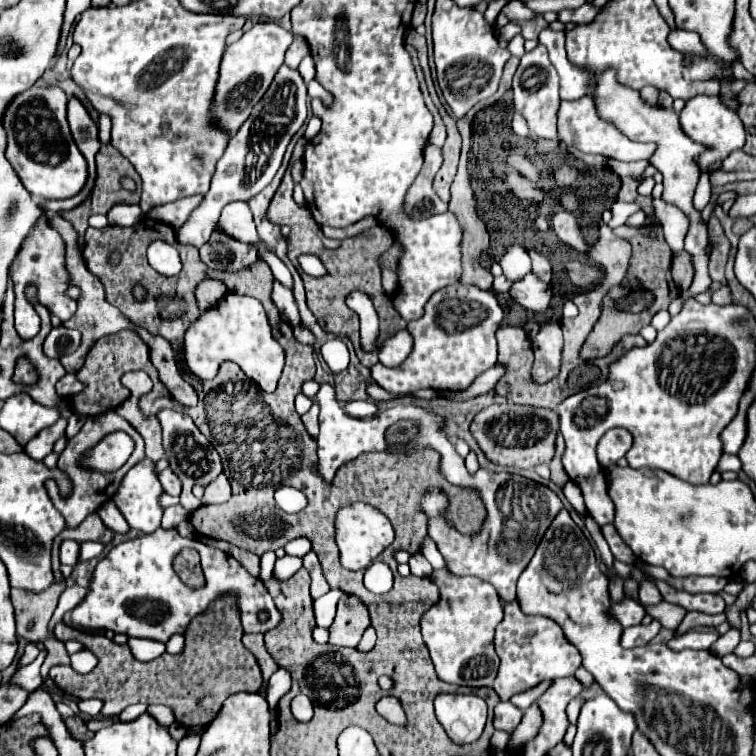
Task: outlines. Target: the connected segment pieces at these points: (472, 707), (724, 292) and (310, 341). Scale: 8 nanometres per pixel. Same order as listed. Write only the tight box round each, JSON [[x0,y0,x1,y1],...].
[[435,693,487,743],[711,285,733,305],[293,323,315,347]]

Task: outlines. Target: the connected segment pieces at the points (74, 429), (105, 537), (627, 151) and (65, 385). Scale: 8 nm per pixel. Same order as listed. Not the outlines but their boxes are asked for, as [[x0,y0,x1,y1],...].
[[66,413,86,440],[61,513,115,545],[557,97,655,161],[57,373,83,397]]

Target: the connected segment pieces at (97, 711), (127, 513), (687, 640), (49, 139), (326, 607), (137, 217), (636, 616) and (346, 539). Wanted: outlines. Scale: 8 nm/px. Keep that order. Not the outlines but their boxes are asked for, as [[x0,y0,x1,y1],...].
[[79,699,103,719],[113,459,163,533],[669,633,719,651],[3,87,87,199],[313,589,343,627],[106,204,143,227],[611,597,646,628],[335,503,393,569]]

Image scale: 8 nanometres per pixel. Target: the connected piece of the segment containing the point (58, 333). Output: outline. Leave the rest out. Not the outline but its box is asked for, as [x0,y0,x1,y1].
[43,327,81,357]

